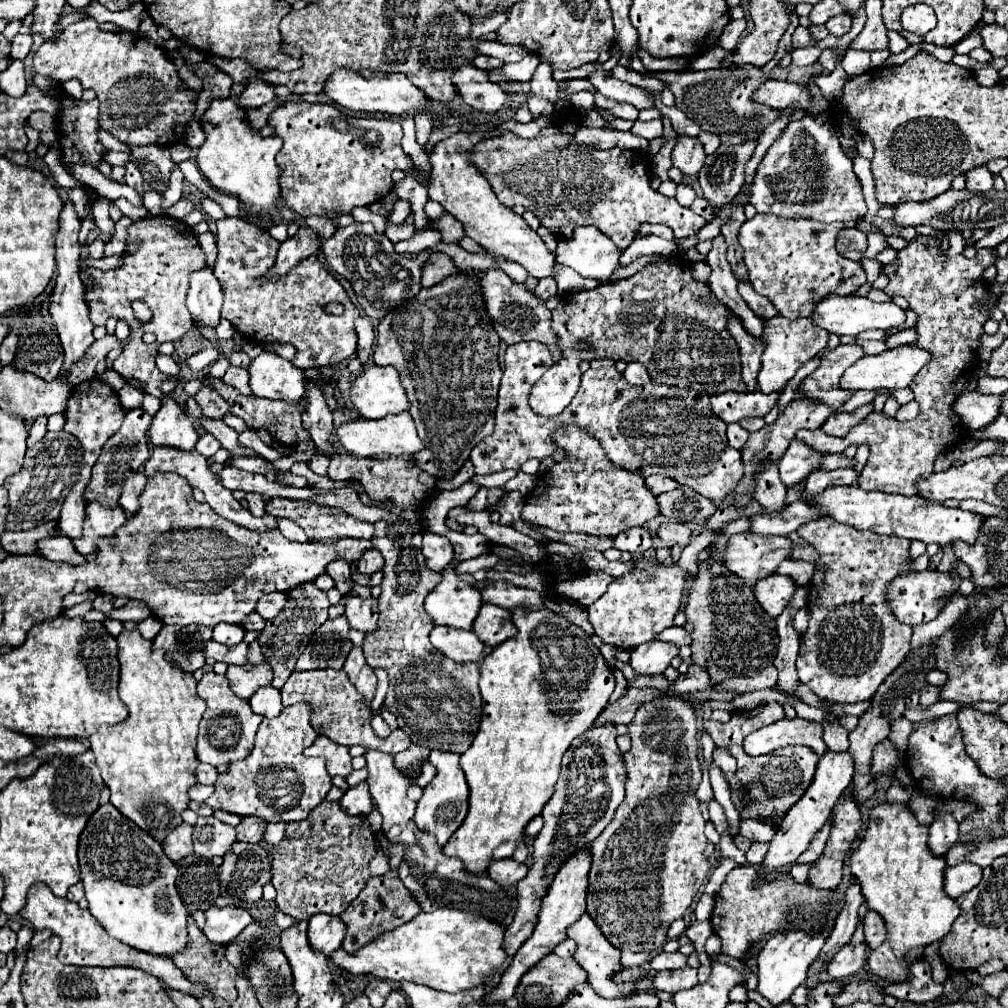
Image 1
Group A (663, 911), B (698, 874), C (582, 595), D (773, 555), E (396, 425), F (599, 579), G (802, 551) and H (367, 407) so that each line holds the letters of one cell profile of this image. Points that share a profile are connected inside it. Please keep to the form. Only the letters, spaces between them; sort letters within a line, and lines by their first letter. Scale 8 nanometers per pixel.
A B
C F
D
E
G
H

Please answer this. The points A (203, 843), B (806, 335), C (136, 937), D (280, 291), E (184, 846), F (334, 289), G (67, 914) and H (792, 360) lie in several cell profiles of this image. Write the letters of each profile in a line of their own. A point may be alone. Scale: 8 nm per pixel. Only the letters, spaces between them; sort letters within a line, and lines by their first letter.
A
B H
C
D F
E
G

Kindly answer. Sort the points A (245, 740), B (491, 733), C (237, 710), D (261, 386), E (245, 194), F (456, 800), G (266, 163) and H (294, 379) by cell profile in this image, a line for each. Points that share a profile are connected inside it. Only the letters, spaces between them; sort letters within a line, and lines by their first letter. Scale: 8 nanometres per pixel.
A C
B
D H
E G
F

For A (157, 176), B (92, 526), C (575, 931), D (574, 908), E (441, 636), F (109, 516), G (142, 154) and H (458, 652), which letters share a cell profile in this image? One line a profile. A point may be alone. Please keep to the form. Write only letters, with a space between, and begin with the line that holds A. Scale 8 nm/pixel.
A G
B F
C
D
E H

